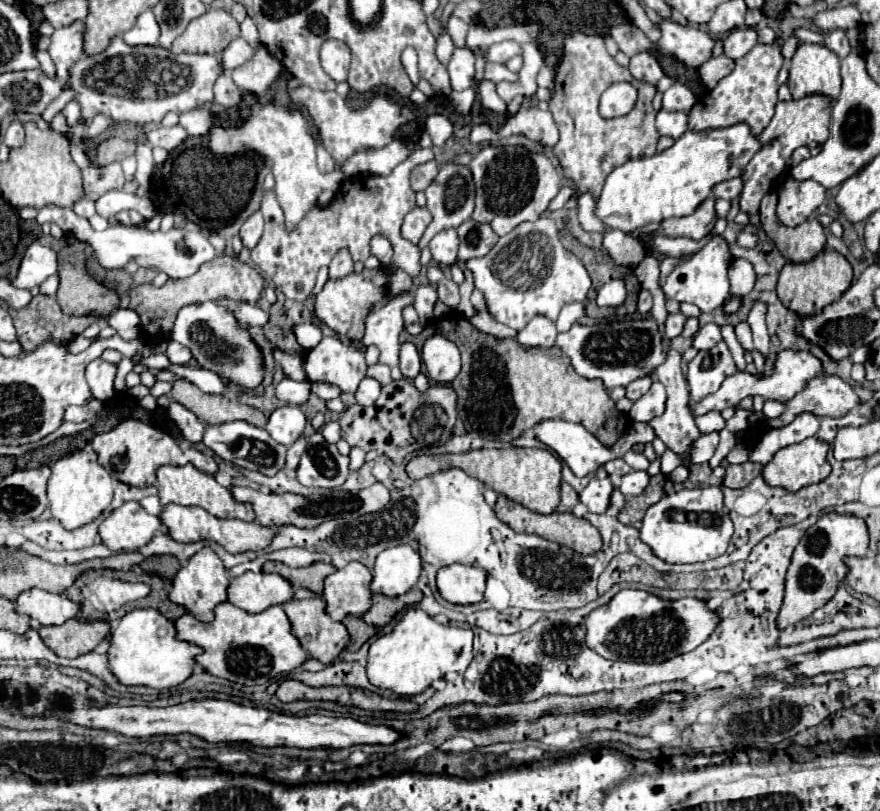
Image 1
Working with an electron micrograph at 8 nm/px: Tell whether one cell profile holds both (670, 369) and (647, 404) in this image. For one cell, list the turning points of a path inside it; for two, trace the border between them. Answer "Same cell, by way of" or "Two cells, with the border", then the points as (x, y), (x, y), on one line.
Two cells, with the border (649, 423), (658, 415), (662, 415), (662, 413), (664, 413), (667, 399), (665, 385), (662, 385), (660, 381), (654, 379)

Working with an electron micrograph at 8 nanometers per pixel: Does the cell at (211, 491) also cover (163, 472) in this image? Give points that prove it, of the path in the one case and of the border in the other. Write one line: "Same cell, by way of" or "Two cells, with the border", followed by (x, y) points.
Same cell, by way of (185, 487)

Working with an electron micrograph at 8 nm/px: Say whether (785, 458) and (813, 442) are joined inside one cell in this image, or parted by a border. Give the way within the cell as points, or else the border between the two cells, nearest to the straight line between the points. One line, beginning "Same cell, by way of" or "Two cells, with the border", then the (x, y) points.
Same cell, by way of (800, 451)

